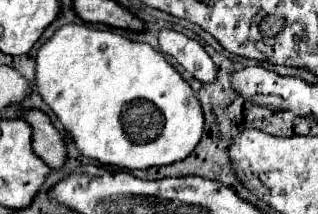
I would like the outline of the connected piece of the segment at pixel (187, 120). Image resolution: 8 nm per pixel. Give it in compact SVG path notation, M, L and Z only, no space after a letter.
M64 25L60 27L54 37L44 43L40 47L38 59L36 59L36 91L42 95L42 99L50 105L50 109L56 113L56 117L60 119L60 123L64 125L64 129L72 135L78 151L84 157L96 159L100 163L106 165L118 165L118 167L126 167L126 169L150 169L150 167L162 167L162 165L172 165L176 161L184 161L200 143L202 131L204 131L204 113L200 107L200 101L194 95L194 89L190 87L190 83L164 59L164 55L160 51L154 51L148 43L138 43L138 41L130 41L124 35L112 33L112 31L100 31L100 29L92 29L88 25Z

